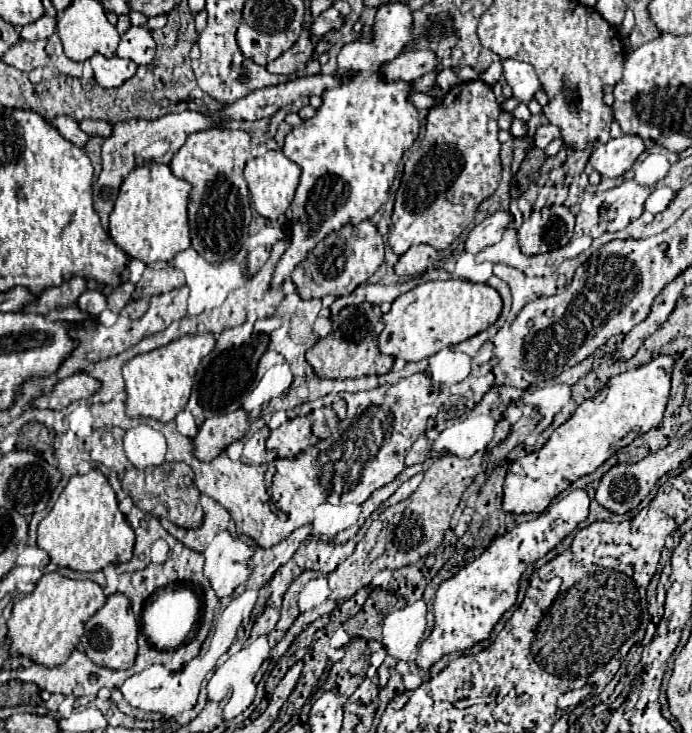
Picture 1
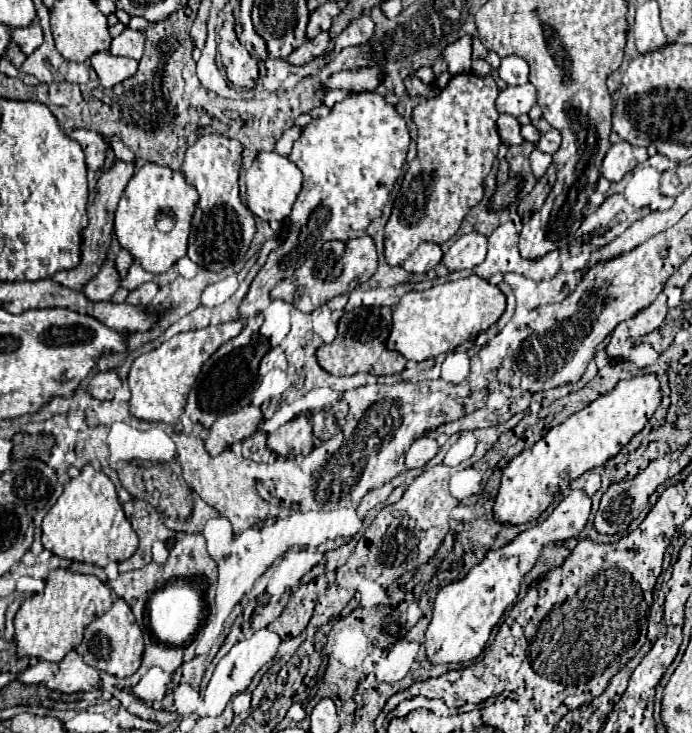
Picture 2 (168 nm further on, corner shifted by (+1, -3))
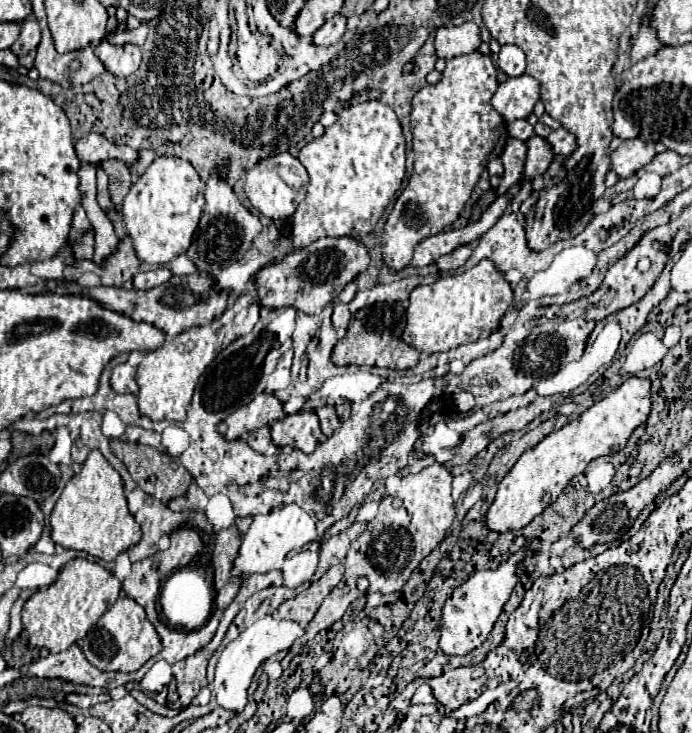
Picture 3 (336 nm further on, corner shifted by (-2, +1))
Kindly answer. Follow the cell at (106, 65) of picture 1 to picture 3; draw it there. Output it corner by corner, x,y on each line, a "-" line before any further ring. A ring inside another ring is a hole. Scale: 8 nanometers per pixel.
101,41
101,45
95,47
95,55
103,61
107,71
111,71
117,77
127,77
135,73
141,63
141,49
131,43
113,45
113,43

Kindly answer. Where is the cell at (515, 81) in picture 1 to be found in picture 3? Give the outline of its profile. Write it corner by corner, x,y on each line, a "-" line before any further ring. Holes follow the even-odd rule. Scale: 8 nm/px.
503,45
499,51
497,65
509,77
519,77
525,71
525,53
517,45

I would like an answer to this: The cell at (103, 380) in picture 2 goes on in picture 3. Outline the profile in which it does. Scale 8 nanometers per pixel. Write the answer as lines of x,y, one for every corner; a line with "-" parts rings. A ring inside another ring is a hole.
129,363
117,365
113,369
113,377
111,377
113,389
117,393
133,393
133,395
137,395
139,387
137,387
137,381
135,381
135,373
137,373
137,369
131,367

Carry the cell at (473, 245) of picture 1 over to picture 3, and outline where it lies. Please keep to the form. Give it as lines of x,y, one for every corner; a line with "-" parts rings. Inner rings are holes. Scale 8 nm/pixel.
473,245
457,247
455,251
451,251
451,253
443,255
443,257
439,257
439,259
435,261
435,265
437,265
437,269
439,269
441,273
449,273
449,271
453,271
453,269
465,265
465,261
469,259
471,251
473,251

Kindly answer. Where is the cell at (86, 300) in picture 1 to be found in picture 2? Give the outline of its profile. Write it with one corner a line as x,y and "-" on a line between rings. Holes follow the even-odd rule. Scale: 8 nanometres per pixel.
104,261
100,273
86,283
84,287
84,295
98,303
98,301
110,301
110,297
116,293
116,289
120,287
120,277
118,277
118,271
114,267
112,261

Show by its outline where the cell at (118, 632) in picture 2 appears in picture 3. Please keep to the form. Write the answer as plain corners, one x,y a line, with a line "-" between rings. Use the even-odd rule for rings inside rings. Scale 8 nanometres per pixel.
121,597
97,623
89,629
83,643
79,641
81,651
87,661
101,671
137,671
147,659
161,651
161,639
151,621
145,615
145,609
135,603
131,597

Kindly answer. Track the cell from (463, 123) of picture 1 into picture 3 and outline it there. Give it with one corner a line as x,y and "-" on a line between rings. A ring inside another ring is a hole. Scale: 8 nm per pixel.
473,51
449,59
441,75
439,83
425,85
413,97
411,133
415,167
385,221
381,237
383,263
391,271
405,269
413,249
425,237
451,227
487,163
501,153
509,139
503,117
489,103
497,89
497,71
489,55

